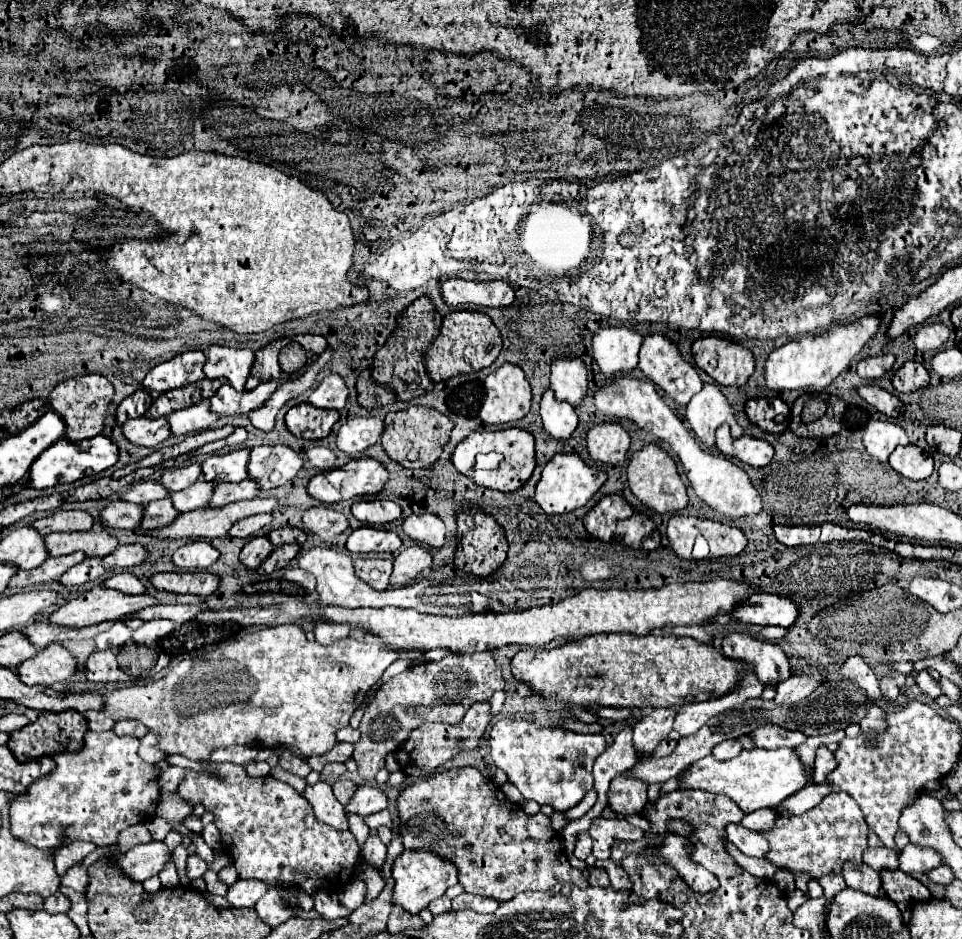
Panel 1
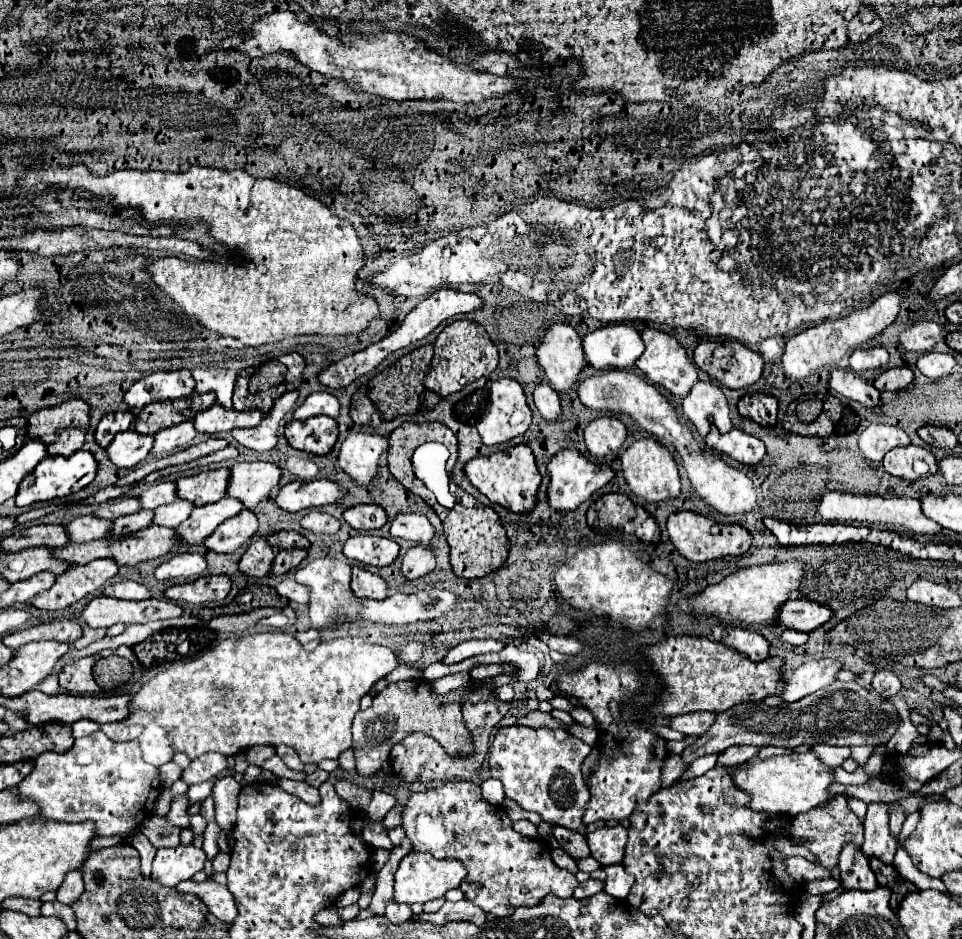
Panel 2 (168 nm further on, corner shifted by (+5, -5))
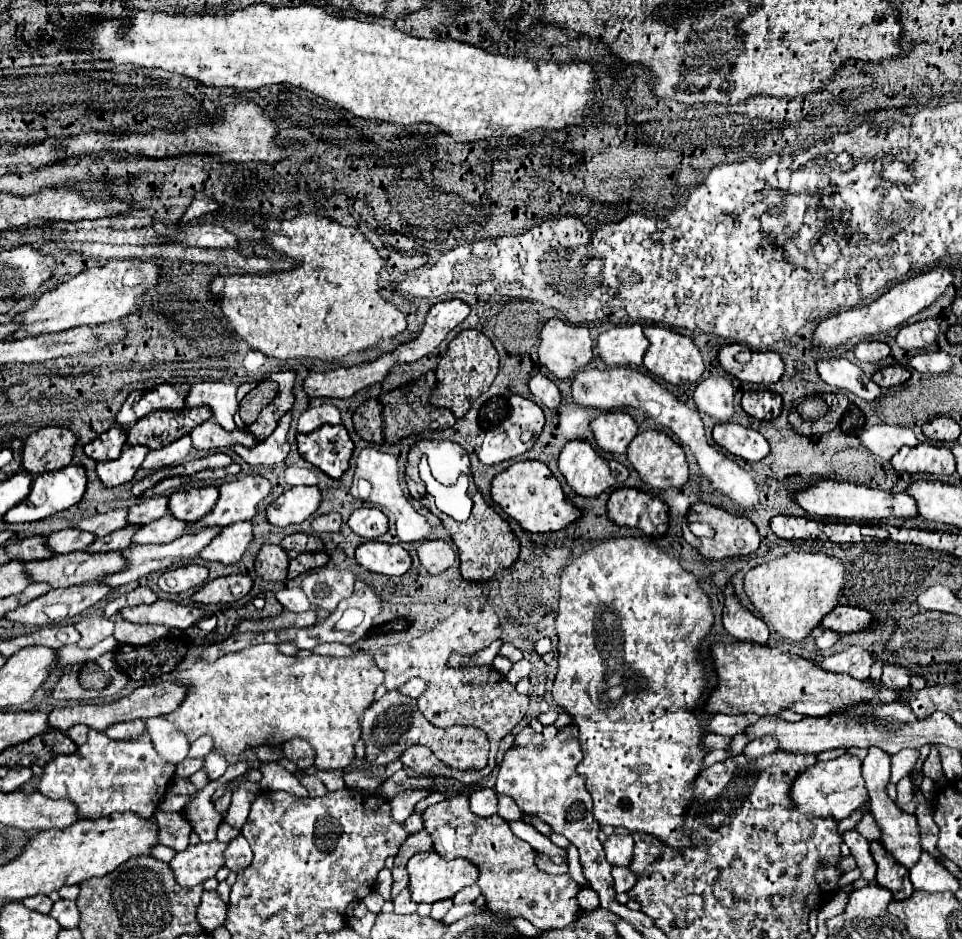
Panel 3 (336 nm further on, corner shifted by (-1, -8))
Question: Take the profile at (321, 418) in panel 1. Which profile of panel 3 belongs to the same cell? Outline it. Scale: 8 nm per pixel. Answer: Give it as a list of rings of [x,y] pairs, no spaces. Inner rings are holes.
[[[325,424],[310,435],[298,435],[298,451],[308,463],[338,479],[348,469],[354,443],[344,425]]]

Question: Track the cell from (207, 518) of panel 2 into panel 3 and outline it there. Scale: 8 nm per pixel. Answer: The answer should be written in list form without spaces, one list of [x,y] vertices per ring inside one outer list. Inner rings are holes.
[[[202,527],[202,531],[188,531],[184,533],[180,539],[174,539],[170,543],[160,543],[160,545],[134,545],[130,549],[126,549],[126,559],[128,559],[128,567],[120,573],[114,573],[114,575],[106,575],[102,577],[102,581],[110,587],[120,587],[120,585],[126,585],[126,583],[132,583],[132,581],[138,581],[140,577],[152,573],[152,571],[166,571],[166,569],[172,569],[176,565],[184,565],[188,561],[192,561],[194,557],[198,557],[198,553],[222,531],[224,527]]]

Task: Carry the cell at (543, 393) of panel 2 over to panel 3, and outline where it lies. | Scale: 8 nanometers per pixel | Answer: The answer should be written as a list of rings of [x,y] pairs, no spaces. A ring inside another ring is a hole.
[[[534,375],[528,381],[528,387],[530,387],[530,393],[536,397],[536,401],[546,405],[548,409],[556,409],[560,405],[560,391],[548,377]]]

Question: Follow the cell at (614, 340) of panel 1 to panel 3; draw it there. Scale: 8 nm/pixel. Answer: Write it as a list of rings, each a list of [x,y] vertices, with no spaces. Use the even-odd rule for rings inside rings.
[[[618,325],[598,337],[598,355],[608,367],[640,367],[648,349],[648,339],[640,325]]]

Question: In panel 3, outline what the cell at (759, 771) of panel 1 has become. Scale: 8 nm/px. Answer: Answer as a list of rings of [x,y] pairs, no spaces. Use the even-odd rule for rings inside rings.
[[[840,755],[830,761],[818,761],[806,771],[800,771],[790,785],[790,801],[796,811],[802,811],[804,815],[818,815],[826,817],[832,815],[836,821],[848,817],[852,811],[866,807],[868,793],[864,787],[864,779],[860,775],[860,759],[852,755]]]

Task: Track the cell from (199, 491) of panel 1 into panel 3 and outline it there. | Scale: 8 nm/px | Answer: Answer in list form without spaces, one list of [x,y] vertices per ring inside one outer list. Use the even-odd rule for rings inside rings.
[[[166,513],[162,519],[156,519],[154,523],[142,525],[132,543],[136,545],[148,545],[148,543],[168,543],[172,539],[176,539],[178,535],[186,533],[190,527],[190,523],[182,523],[180,519],[174,519],[170,513]]]

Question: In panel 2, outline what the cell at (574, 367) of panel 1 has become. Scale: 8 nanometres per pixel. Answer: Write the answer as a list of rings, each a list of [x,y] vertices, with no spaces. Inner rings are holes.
[[[550,324],[536,350],[538,364],[544,368],[550,386],[558,392],[568,390],[584,366],[582,336],[568,324]]]

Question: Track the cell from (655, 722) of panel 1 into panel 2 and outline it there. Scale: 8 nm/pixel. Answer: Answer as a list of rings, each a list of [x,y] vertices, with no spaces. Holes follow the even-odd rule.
[[[692,712],[684,716],[674,716],[670,722],[670,728],[682,732],[682,734],[694,734],[700,736],[704,734],[716,720],[716,714],[712,712]]]

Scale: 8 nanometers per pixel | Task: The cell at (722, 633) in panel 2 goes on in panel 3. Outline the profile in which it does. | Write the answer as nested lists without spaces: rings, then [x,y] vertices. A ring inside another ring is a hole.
[[[730,585],[726,587],[726,605],[722,613],[722,625],[728,631],[728,635],[732,635],[738,641],[750,641],[758,645],[768,643],[768,625],[740,605]]]

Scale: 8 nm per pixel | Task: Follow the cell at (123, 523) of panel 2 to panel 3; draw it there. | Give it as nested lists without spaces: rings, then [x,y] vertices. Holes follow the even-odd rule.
[[[126,525],[122,527],[122,531],[112,531],[110,535],[96,539],[88,551],[90,553],[98,553],[98,551],[114,551],[114,549],[126,549],[132,545],[132,535],[138,531],[138,527],[134,525]]]

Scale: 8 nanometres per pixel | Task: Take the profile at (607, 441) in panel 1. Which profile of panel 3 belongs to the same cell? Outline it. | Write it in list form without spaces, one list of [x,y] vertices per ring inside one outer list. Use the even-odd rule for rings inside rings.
[[[624,411],[600,413],[590,423],[590,429],[594,433],[598,447],[606,453],[626,453],[628,443],[638,433],[636,421]]]

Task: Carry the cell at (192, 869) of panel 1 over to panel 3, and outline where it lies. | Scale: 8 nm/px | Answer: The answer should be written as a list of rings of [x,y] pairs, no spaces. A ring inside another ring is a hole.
[[[210,841],[210,843],[190,845],[186,851],[176,853],[176,857],[168,865],[178,885],[196,887],[208,877],[214,877],[216,871],[224,865],[224,857],[222,857],[224,849],[226,843]]]

